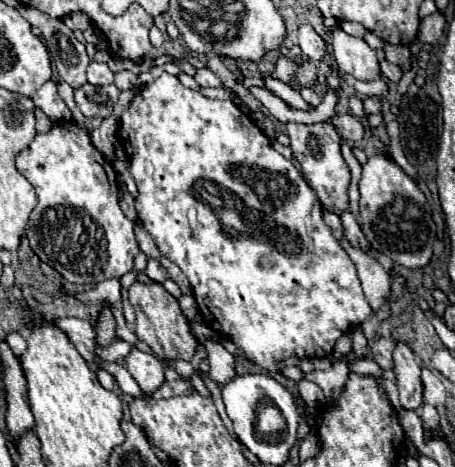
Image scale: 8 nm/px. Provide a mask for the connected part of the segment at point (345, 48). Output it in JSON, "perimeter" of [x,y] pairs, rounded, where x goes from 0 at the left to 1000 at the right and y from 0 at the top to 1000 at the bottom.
{"perimeter":[[[749,58],[727,66],[727,101],[745,152],[776,161],[789,173],[815,173],[837,165],[824,109],[802,92],[802,84],[763,75]]]}

